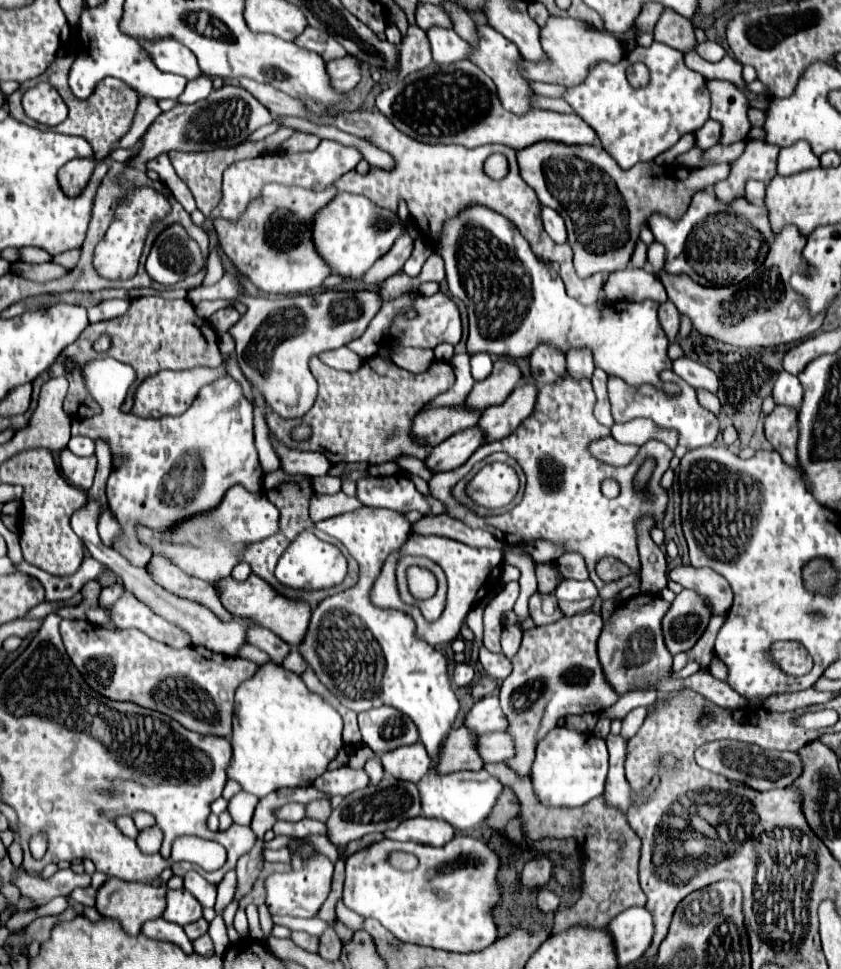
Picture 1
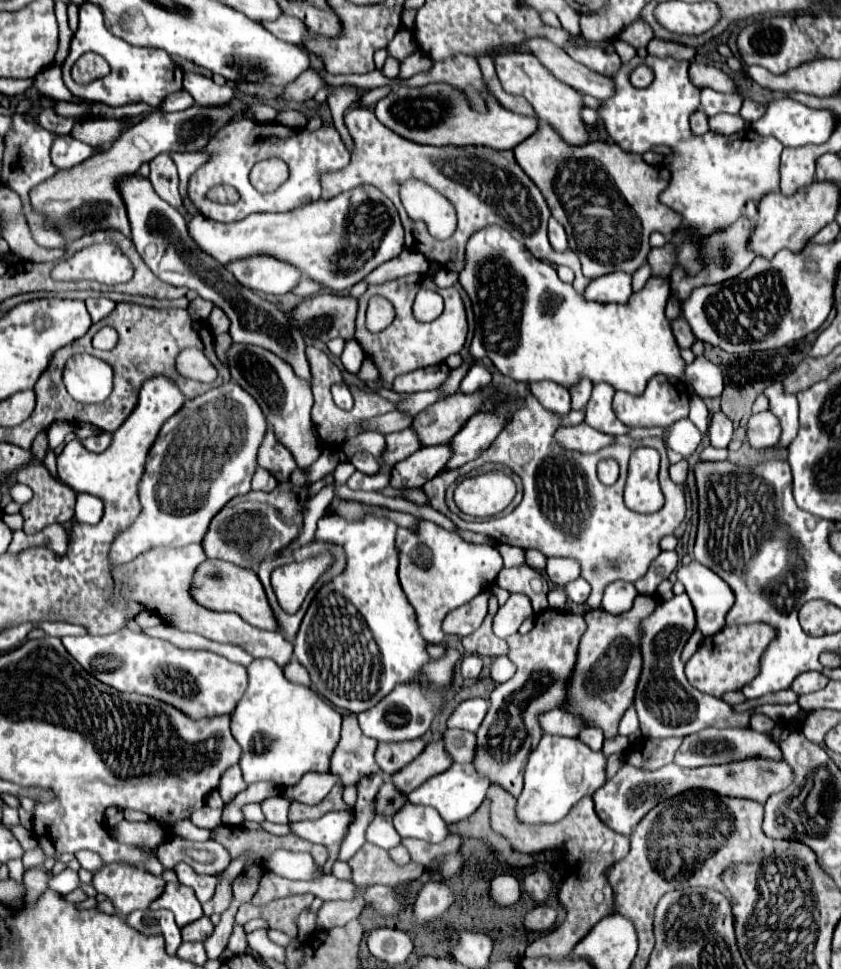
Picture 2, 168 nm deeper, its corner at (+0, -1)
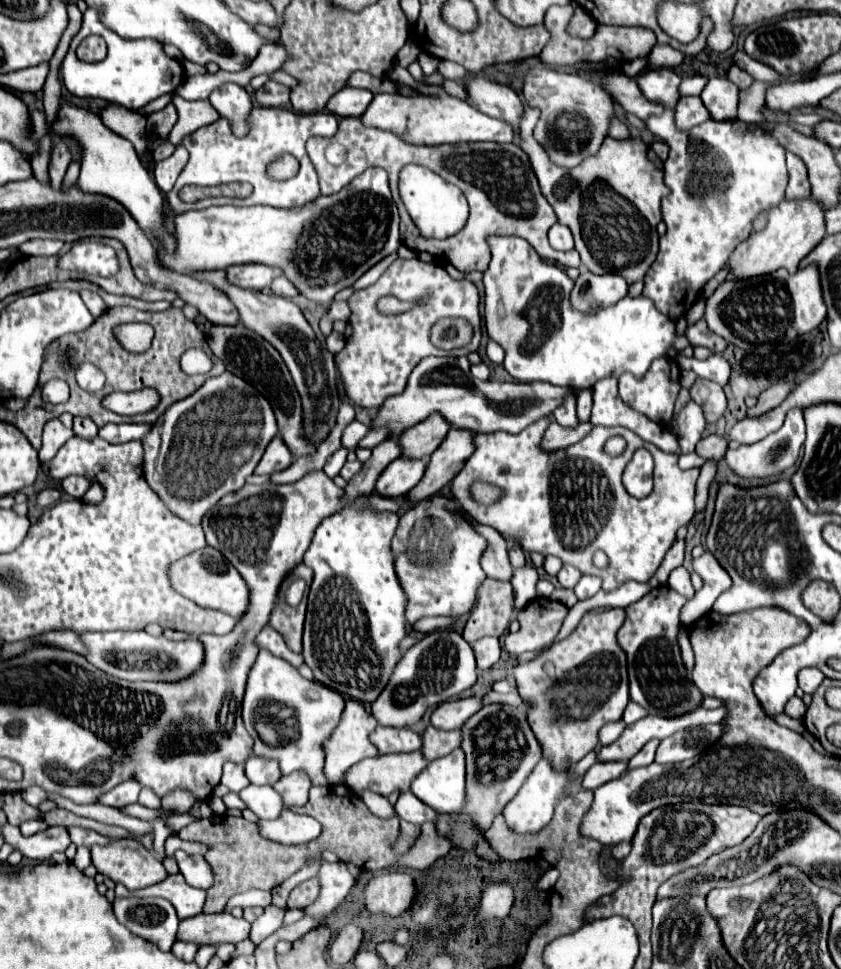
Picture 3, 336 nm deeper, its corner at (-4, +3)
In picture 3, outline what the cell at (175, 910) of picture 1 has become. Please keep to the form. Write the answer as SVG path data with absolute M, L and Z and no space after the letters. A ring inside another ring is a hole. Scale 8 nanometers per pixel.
M181 874L167 876L159 884L153 884L149 888L139 888L139 892L129 892L123 884L117 884L115 896L117 898L125 898L125 896L141 896L141 898L143 896L159 896L159 898L165 898L175 906L177 916L181 920L197 916L205 904L205 890L189 886Z

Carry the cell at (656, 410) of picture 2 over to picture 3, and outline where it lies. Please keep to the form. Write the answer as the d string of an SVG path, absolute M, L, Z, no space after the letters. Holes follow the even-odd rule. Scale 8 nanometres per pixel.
M657 358L649 372L637 380L637 376L629 376L629 372L619 376L619 396L637 412L645 414L647 418L659 422L659 424L669 424L673 420L673 406L679 394L679 366L673 358Z

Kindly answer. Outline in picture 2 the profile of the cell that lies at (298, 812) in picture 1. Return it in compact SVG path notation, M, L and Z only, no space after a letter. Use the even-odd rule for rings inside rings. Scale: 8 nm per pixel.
M273 796L273 798L267 798L263 804L263 812L265 812L265 818L269 822L275 822L275 824L289 824L289 806L291 802L283 796Z

